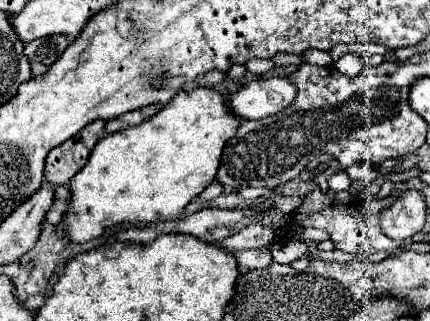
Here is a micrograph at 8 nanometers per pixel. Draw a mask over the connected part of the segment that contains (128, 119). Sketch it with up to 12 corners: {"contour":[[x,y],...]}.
{"contour":[[147,105],[121,117],[109,119],[107,133],[139,125],[161,109]]}

